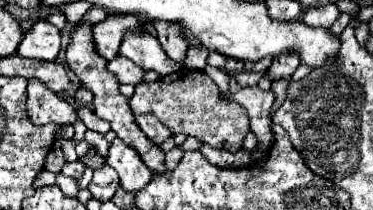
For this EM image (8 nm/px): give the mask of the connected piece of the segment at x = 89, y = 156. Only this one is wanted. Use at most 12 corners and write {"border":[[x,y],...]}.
{"border":[[87,152],[81,162],[95,170],[103,166],[103,154],[95,152]]}

